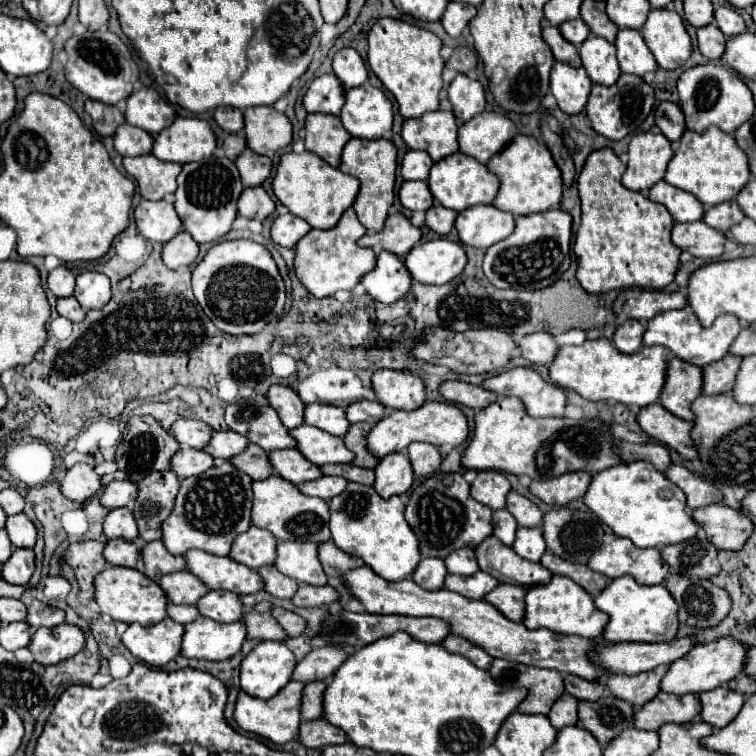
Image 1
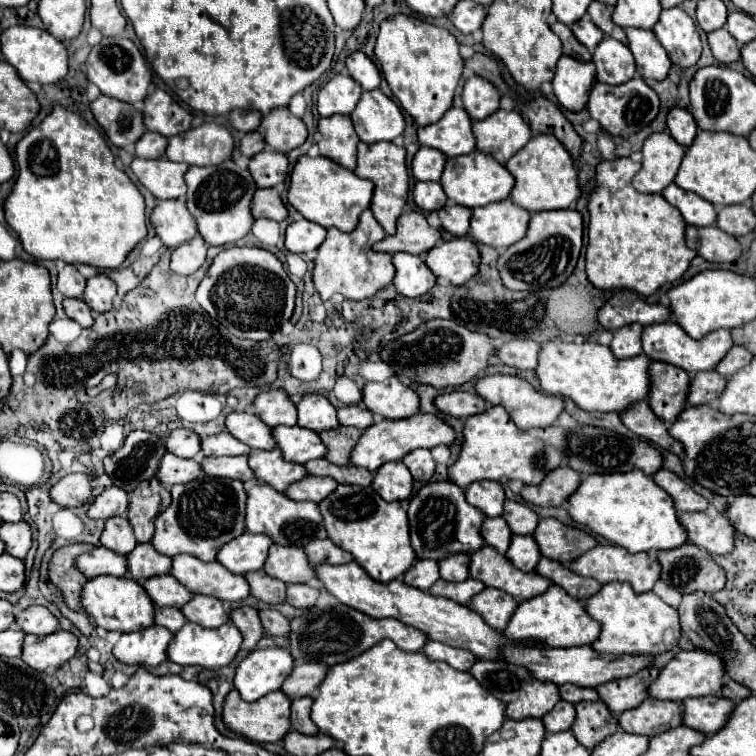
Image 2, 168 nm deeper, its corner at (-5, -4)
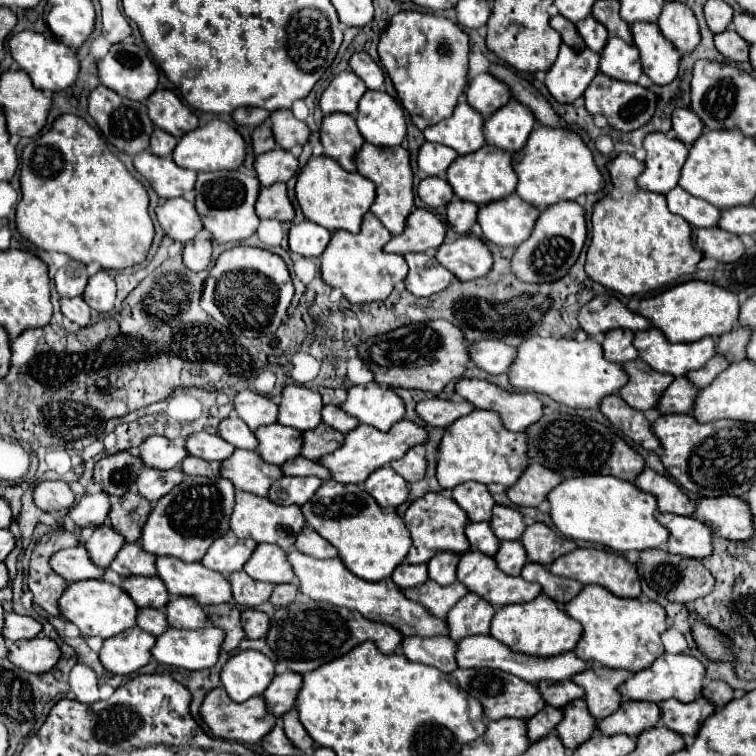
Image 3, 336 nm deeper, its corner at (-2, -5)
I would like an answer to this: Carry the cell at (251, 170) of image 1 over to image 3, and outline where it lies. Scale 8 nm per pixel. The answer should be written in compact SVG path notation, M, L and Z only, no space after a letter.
M276 148L256 158L254 170L262 186L272 186L276 182L288 182L298 172L298 160L290 152Z

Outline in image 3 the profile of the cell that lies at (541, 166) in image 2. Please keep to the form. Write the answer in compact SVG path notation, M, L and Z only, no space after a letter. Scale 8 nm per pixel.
M536 126L526 146L512 154L512 166L518 176L516 194L540 210L564 200L578 200L584 194L600 192L604 188L604 178L594 164L590 148L578 134L564 128Z

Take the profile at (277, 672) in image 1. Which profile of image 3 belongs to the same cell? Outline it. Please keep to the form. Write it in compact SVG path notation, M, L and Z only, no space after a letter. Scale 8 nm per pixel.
M242 650L224 664L220 678L234 702L246 702L268 688L274 678L274 662L258 650Z

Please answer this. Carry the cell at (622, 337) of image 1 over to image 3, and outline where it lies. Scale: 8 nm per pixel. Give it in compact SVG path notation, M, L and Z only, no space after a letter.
M614 328L614 330L606 332L606 338L602 342L606 360L616 362L616 364L624 364L624 362L636 360L638 358L638 350L634 348L632 340L634 340L634 332L626 330L626 328Z

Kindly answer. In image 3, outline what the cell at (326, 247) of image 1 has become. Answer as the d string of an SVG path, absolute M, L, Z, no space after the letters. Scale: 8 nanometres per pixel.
M372 212L364 214L362 228L358 234L336 230L332 234L326 250L320 256L320 260L322 260L320 274L322 274L324 284L328 284L330 288L340 288L344 298L352 304L386 300L390 296L394 284L402 282L408 274L404 256L382 252L382 246L390 238L392 238L390 232L380 224L380 220Z

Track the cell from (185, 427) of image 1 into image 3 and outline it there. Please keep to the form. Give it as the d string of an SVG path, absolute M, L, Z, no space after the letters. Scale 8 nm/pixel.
M152 436L140 444L140 458L144 460L144 464L158 470L180 468L186 456L188 450L184 446L176 446L164 436Z

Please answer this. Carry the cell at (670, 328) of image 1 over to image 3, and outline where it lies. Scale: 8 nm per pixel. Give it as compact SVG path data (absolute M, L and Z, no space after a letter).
M658 328L636 332L634 346L646 364L672 376L686 376L716 354L716 342L710 336L690 344L672 344Z

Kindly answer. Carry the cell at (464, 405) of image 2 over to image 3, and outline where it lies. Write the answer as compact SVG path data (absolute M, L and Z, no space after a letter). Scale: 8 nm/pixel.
M428 398L418 402L416 412L418 416L430 424L430 426L450 426L454 420L458 420L460 416L466 416L474 410L472 404L468 404L466 400L454 402L454 400L442 400L442 398Z

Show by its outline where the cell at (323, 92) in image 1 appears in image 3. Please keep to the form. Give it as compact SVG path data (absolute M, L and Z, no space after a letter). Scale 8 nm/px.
M352 70L340 72L324 90L320 96L320 110L322 114L334 114L334 112L346 112L346 114L356 114L358 100L366 92L364 82L352 74Z

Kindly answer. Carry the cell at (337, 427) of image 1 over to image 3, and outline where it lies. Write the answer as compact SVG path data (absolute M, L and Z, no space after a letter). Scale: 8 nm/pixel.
M288 384L282 392L278 422L296 430L312 430L322 422L322 398L316 390L300 384Z

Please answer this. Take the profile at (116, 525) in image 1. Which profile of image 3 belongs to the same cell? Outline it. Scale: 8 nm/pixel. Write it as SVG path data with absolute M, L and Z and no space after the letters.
M102 524L86 540L86 550L92 562L96 562L102 568L108 568L112 564L112 558L116 558L116 554L124 544L126 540L110 524Z

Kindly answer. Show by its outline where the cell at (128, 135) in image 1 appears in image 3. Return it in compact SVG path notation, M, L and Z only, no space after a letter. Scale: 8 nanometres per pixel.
M154 130L150 138L150 152L156 156L170 156L176 144L178 140L170 134L164 134L164 130Z

